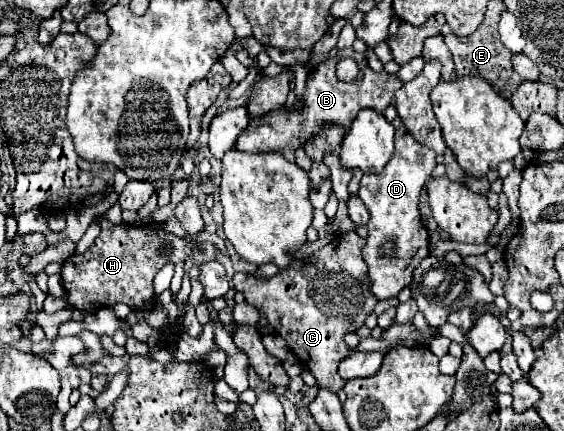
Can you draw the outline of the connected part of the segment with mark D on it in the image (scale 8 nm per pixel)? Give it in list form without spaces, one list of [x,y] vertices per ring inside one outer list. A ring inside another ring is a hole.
[[[404,134],[396,138],[396,150],[390,158],[388,166],[384,166],[378,174],[364,174],[358,188],[358,198],[370,212],[368,220],[368,244],[362,248],[364,262],[368,266],[368,276],[372,280],[374,296],[382,300],[396,298],[402,288],[412,282],[412,270],[430,254],[430,236],[428,230],[422,226],[422,218],[418,212],[420,192],[426,180],[432,176],[436,168],[436,152],[422,146],[412,138],[412,134]],[[384,240],[396,242],[396,258],[394,260],[380,260],[380,246]]]

